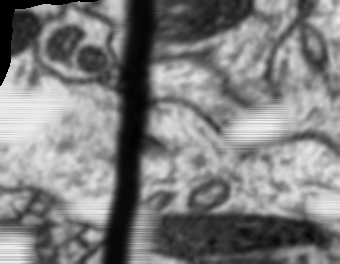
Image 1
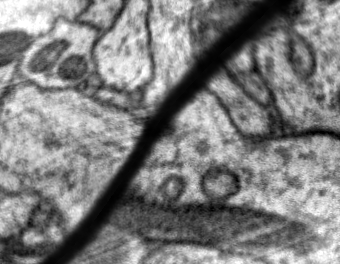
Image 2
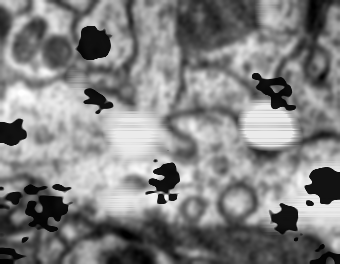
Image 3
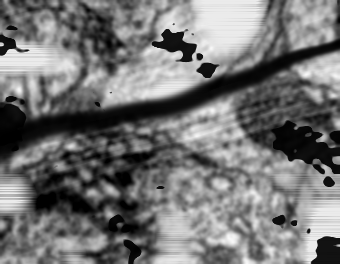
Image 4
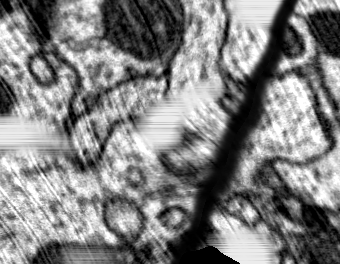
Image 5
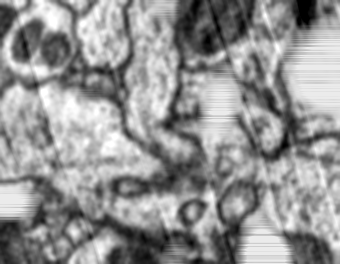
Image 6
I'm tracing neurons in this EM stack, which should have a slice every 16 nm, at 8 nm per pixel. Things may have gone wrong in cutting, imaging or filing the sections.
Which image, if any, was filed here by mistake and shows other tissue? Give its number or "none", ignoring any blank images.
4

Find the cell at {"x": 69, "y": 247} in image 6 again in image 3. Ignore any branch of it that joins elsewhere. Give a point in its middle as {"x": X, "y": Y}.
{"x": 47, "y": 254}

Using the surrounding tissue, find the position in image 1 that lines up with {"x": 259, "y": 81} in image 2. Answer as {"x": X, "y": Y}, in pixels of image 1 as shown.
{"x": 266, "y": 85}

